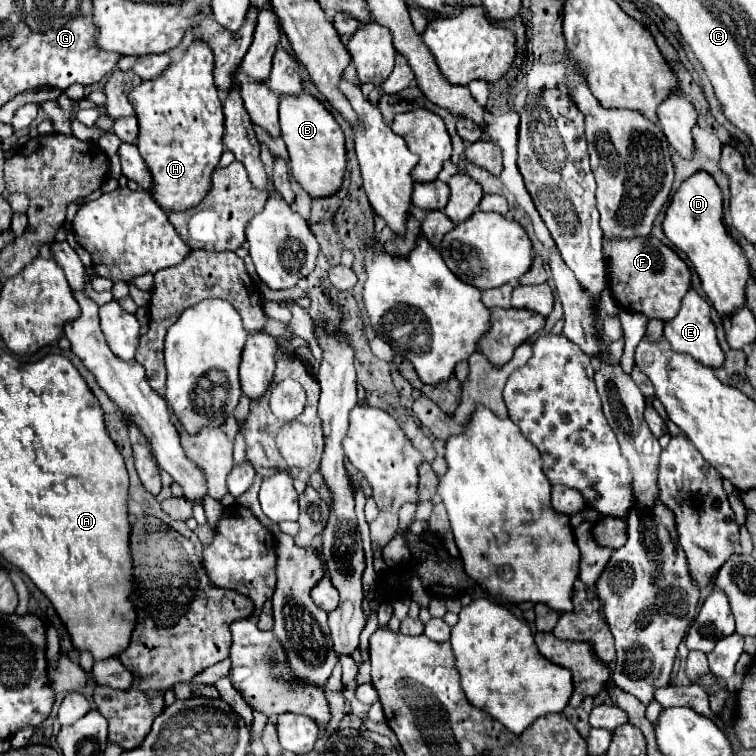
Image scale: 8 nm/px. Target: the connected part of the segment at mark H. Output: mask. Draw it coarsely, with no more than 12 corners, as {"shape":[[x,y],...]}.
{"shape":[[214,55],[184,57],[128,99],[166,211],[198,205],[224,151]]}

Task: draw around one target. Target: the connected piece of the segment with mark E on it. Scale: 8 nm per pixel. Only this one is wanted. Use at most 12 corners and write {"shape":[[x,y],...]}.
{"shape":[[694,289],[678,315],[664,323],[672,351],[720,369],[710,305]]}

